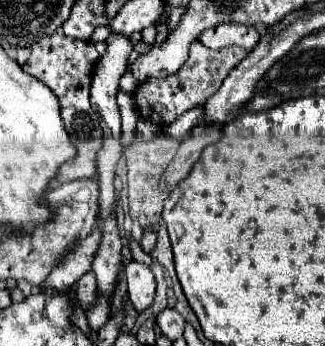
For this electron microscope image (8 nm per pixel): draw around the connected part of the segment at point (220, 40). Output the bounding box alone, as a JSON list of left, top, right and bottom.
[198,22,260,52]

